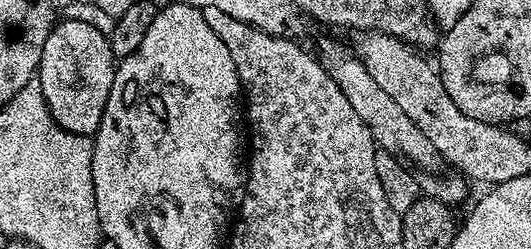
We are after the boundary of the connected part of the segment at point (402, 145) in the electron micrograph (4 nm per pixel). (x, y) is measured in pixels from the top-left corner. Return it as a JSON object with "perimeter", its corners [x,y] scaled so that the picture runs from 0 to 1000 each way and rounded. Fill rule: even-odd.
{"perimeter":[[[614,177],[606,193],[603,237],[606,269],[621,301],[625,329],[633,329],[633,345],[648,361],[655,410],[663,410],[663,442],[670,442],[685,506],[693,506],[704,574],[714,598],[757,631],[770,655],[780,651],[787,671],[798,679],[795,683],[798,691],[825,683],[823,671],[832,659],[827,610],[814,570],[793,534],[776,474],[770,474],[768,458],[763,458],[761,442],[710,341],[708,321],[701,313],[701,297],[693,297],[685,249],[672,217],[661,197],[657,209],[644,177]]]}

